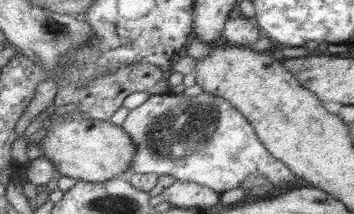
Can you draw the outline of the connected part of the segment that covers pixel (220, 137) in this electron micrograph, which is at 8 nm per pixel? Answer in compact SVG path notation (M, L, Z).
M163 93L154 94L137 108L130 109L126 119L119 125L134 145L134 161L128 170L119 177L124 180L133 174L154 173L172 176L176 181L195 182L211 188L214 192L222 193L230 188L239 186L239 182L249 176L262 176L269 183L286 186L294 181L292 172L286 169L282 162L275 160L254 135L252 126L222 98L202 93L188 97L184 94Z

